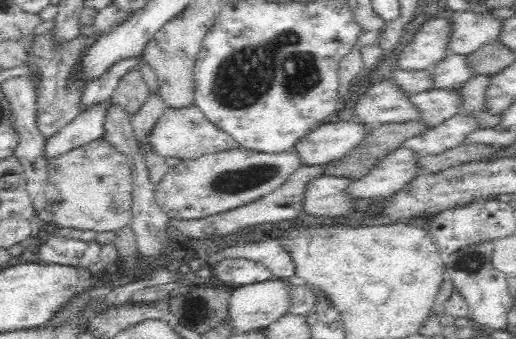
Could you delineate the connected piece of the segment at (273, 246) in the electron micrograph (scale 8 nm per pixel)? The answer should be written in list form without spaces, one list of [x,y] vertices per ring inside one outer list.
[[[279,239],[236,245],[218,252],[224,257],[245,257],[263,263],[273,272],[274,279],[288,281],[290,277],[298,274],[298,265],[292,258],[292,252]]]

